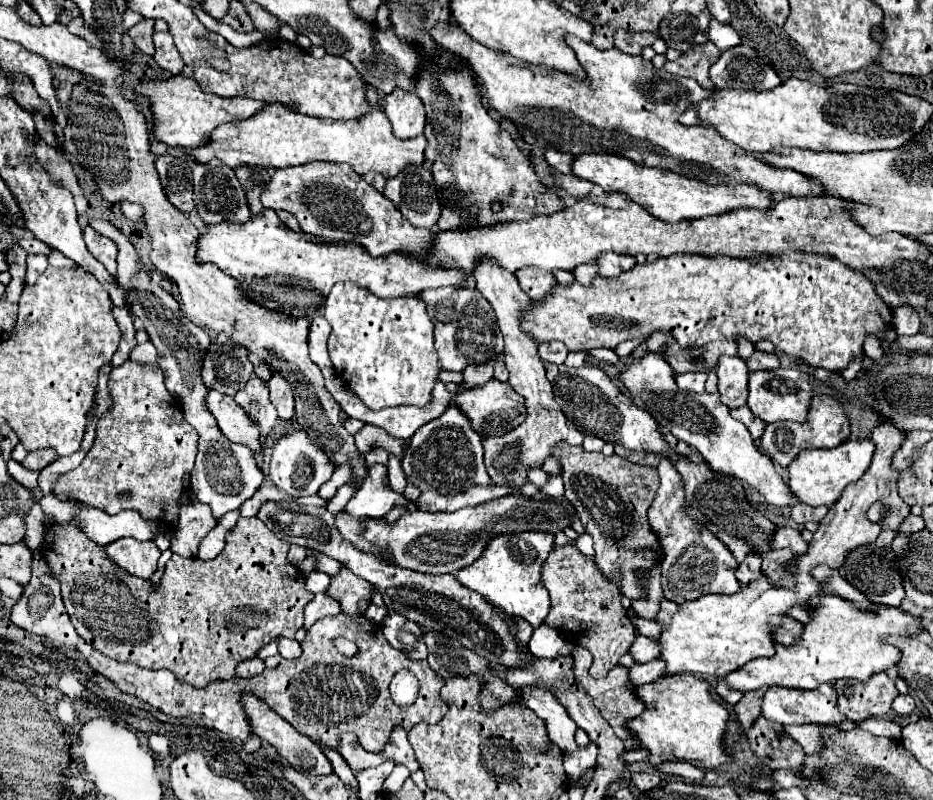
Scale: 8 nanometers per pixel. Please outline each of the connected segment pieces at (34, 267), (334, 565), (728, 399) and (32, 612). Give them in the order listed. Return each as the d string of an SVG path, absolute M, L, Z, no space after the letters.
M28 255L28 271L30 271L30 283L36 283L36 279L46 271L48 259L46 255Z
M306 548L306 552L307 552L307 555L313 555L314 557L316 557L316 561L318 561L318 565L316 569L318 571L325 572L330 576L333 576L339 573L340 564L338 563L338 561L330 557L327 557L323 553L314 551L314 549Z
M720 355L716 365L718 375L718 391L722 395L722 403L730 409L746 405L746 379L748 367L740 357Z
M34 551L34 561L32 561L32 579L30 583L24 587L24 593L22 597L16 601L16 605L12 607L12 613L10 613L10 621L28 631L28 633L34 633L34 635L40 635L44 639L48 639L54 647L78 647L82 643L82 637L74 631L72 623L70 623L70 617L68 613L64 611L64 603L62 603L62 597L60 597L60 587L58 587L58 581L52 581L48 577L50 571L46 571L46 563L42 563L42 553L40 551Z

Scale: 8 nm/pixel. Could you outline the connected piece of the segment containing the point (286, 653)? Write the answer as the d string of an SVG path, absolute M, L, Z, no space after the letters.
M280 637L280 639L278 639L278 653L280 653L284 659L298 659L298 655L302 653L302 651L300 651L300 643L298 643L296 639Z

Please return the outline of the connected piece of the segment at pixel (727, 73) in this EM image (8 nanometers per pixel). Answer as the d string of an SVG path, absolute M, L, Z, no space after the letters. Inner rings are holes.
M736 45L720 55L710 67L710 79L718 89L766 91L782 81L770 65L762 65L750 47Z

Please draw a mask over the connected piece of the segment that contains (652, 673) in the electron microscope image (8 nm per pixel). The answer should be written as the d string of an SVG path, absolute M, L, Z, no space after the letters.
M650 661L644 665L634 663L630 667L630 679L634 679L634 681L630 681L632 687L656 681L656 679L660 679L660 675L662 675L662 663L658 663L658 661Z

